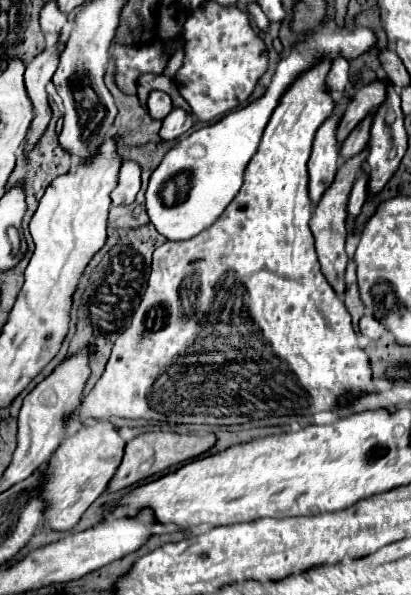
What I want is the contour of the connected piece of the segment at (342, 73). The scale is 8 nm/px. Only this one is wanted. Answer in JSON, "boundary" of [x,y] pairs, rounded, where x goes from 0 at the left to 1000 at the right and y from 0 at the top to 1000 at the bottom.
{"boundary":[[[820,94],[800,121],[800,151],[835,151],[849,138],[849,104],[835,94]]]}

